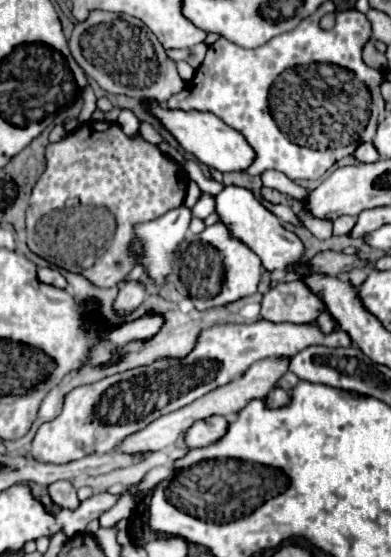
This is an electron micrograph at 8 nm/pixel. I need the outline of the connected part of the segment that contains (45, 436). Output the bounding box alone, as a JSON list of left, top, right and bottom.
[32,320,352,464]

